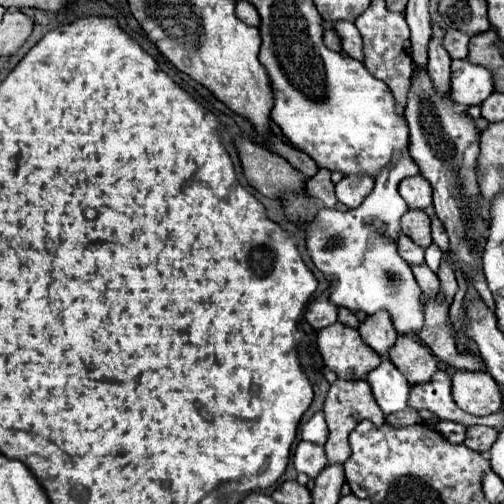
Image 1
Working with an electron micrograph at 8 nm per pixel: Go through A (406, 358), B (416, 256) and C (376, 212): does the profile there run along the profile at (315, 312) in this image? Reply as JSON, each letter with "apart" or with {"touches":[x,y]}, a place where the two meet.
{"A":"apart","B":"apart","C":{"touches":[330,300]}}

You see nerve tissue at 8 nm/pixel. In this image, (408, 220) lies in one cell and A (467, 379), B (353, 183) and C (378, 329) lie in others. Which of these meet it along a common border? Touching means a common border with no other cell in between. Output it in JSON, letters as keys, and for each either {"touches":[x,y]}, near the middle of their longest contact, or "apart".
{"A":"apart","B":"apart","C":"apart"}

